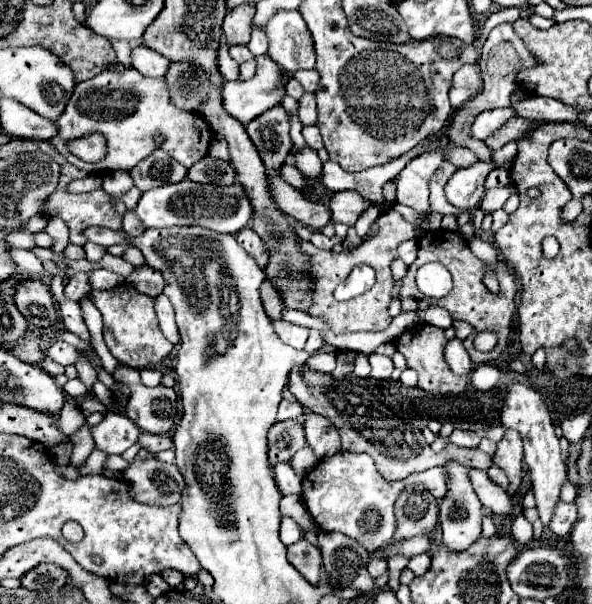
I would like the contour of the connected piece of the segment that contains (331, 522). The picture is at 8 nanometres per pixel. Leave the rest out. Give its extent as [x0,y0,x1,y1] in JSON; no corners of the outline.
[302,452,446,552]

